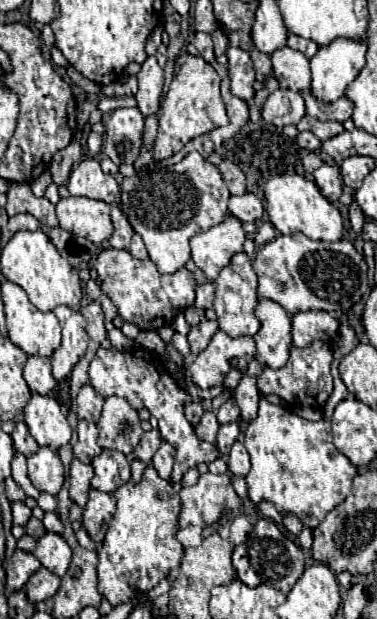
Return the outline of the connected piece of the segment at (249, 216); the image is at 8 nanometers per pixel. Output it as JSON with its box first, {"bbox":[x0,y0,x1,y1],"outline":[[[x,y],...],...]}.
{"bbox":[228,192,264,222],"outline":[[[246,192],[246,194],[242,194],[242,196],[230,196],[228,210],[230,210],[240,222],[256,222],[256,220],[262,218],[264,206],[262,206],[260,198],[256,198],[254,194]]]}

